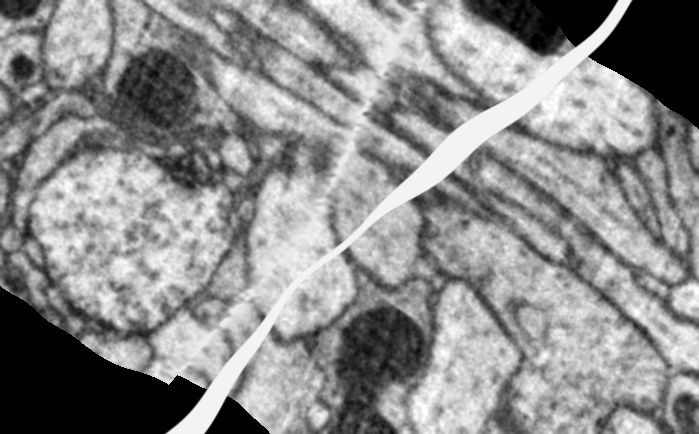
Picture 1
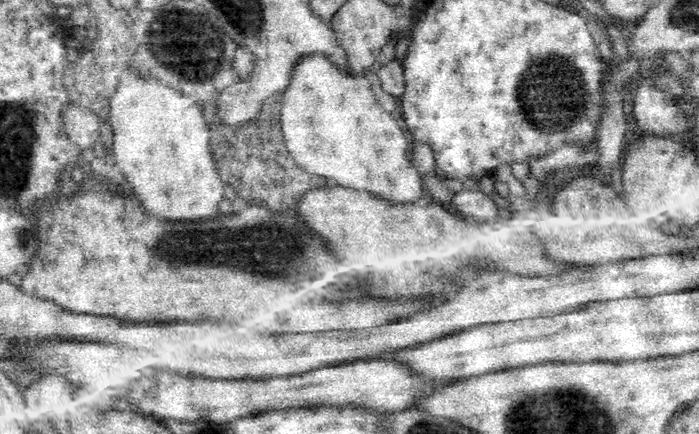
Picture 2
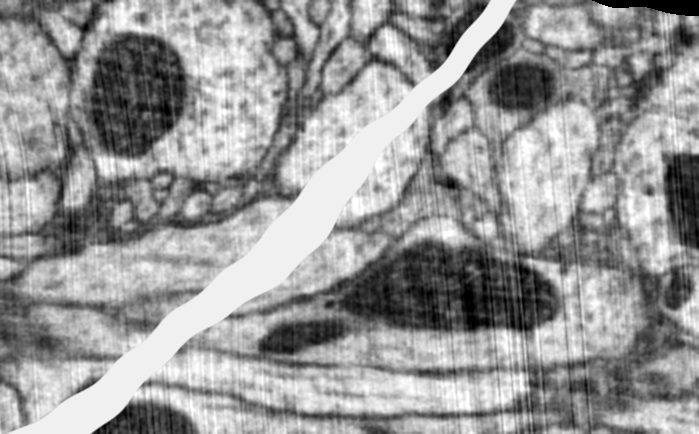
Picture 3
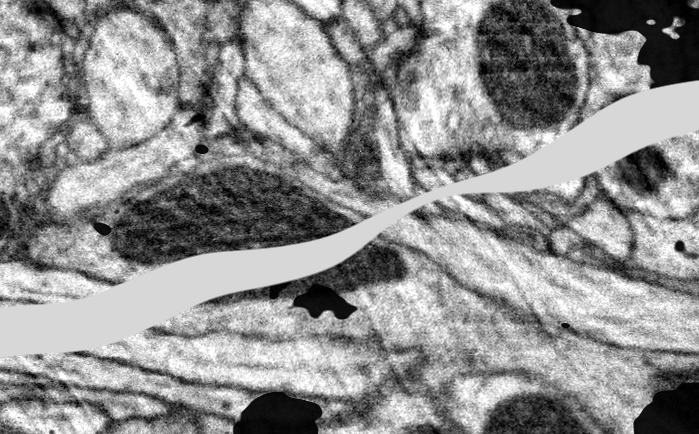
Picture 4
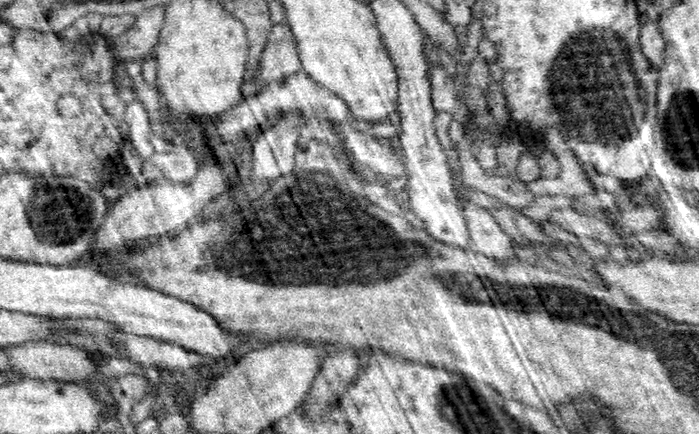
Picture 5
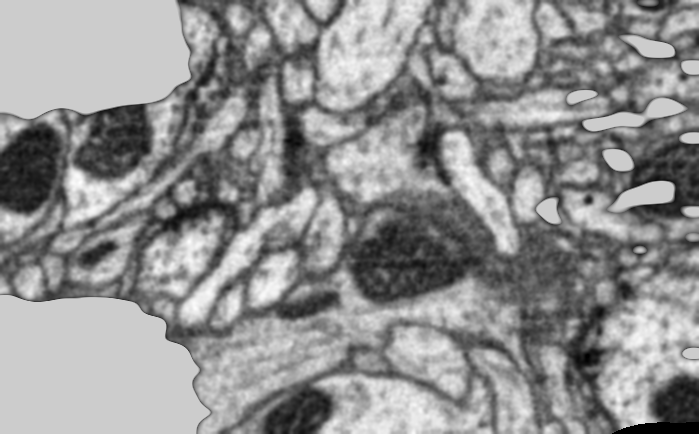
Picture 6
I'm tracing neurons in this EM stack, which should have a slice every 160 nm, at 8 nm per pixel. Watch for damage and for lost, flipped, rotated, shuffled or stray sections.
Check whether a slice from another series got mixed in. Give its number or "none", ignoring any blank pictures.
none

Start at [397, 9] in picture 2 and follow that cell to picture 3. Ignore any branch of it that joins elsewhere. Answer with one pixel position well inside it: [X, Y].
[344, 61]

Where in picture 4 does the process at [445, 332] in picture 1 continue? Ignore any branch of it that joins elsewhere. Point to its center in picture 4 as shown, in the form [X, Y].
[132, 70]

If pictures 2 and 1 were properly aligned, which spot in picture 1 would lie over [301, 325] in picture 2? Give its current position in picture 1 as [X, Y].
[479, 174]

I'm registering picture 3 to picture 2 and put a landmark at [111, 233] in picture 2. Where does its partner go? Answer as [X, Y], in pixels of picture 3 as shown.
[589, 282]

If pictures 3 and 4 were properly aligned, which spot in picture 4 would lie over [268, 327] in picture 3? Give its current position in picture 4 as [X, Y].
[422, 293]

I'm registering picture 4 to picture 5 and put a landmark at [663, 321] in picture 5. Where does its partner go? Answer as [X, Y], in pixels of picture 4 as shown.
[612, 342]

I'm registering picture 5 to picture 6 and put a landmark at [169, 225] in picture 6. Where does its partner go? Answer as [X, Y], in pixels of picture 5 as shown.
[551, 191]

